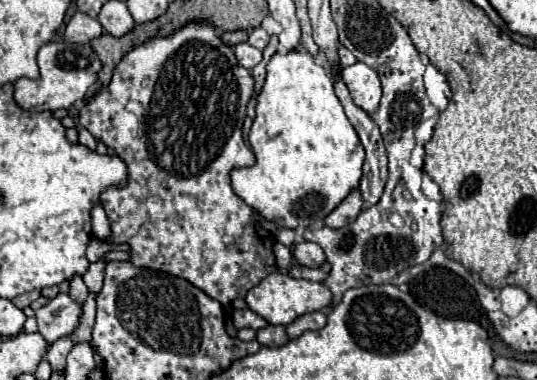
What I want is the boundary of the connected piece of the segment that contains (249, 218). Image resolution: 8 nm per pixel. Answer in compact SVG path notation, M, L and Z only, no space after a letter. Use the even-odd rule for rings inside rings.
M192 21L168 37L152 37L136 45L122 57L108 87L94 93L80 109L80 125L86 127L96 141L102 141L112 153L124 159L128 167L126 185L112 185L100 195L100 203L110 219L112 233L108 243L114 247L126 243L130 247L132 265L188 279L222 305L244 299L264 275L276 271L272 251L274 237L258 231L254 209L248 207L230 185L232 169L252 167L256 163L240 131L252 91L254 79L250 71L238 65L234 49L220 39L216 27L204 21ZM128 101L140 101L144 105L144 117L138 125L140 145L136 149L132 149L132 115L124 107Z

